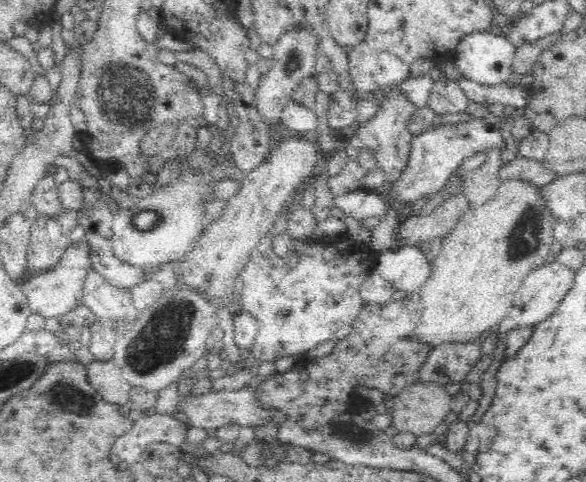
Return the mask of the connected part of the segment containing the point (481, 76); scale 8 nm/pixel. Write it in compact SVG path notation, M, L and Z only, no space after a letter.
M482 31L465 36L457 51L457 60L454 64L459 68L465 79L489 86L509 83L514 71L513 63L518 48L506 36L500 36L493 31Z

